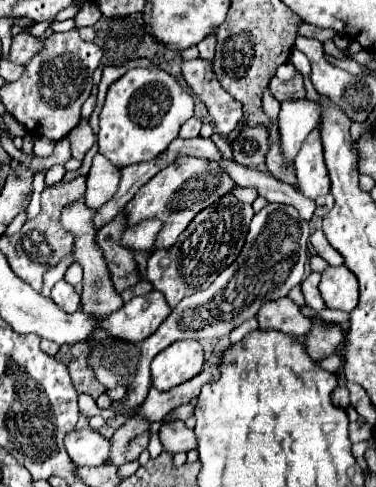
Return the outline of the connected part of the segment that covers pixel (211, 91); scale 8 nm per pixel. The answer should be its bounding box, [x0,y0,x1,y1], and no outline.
[183,59,241,135]

